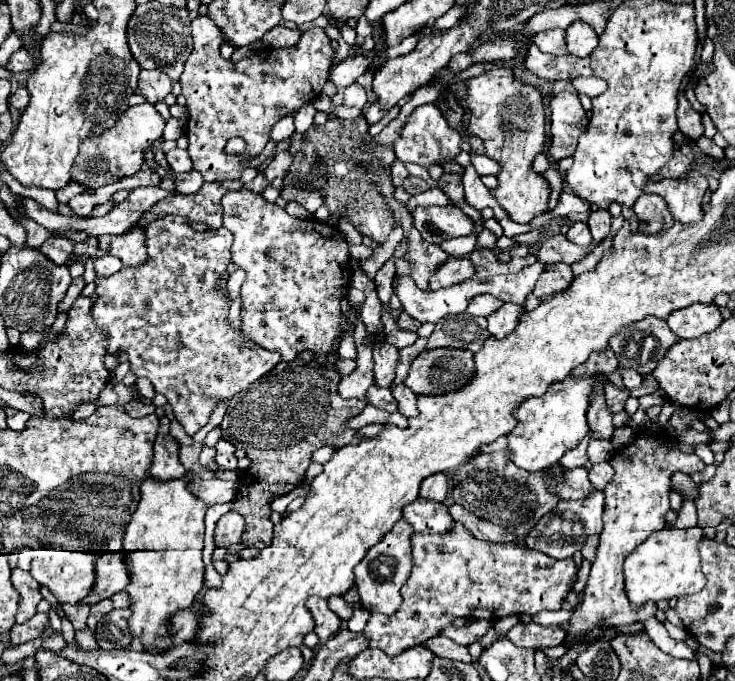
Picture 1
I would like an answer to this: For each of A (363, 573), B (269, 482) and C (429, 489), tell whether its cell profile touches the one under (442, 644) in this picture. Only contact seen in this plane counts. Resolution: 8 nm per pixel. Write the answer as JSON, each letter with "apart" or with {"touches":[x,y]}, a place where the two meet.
{"A":"apart","B":"apart","C":"apart"}

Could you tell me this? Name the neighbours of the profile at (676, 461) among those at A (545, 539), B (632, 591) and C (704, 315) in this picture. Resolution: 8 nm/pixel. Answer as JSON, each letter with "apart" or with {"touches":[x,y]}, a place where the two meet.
{"A":{"touches":[602,513]},"B":{"touches":[623,576]},"C":"apart"}

